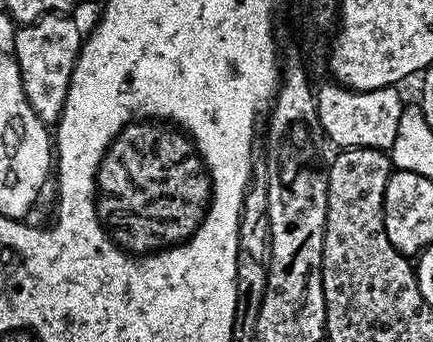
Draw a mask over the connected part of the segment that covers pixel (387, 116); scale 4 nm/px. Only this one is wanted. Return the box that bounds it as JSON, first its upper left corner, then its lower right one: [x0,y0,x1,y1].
[317,81,405,151]

